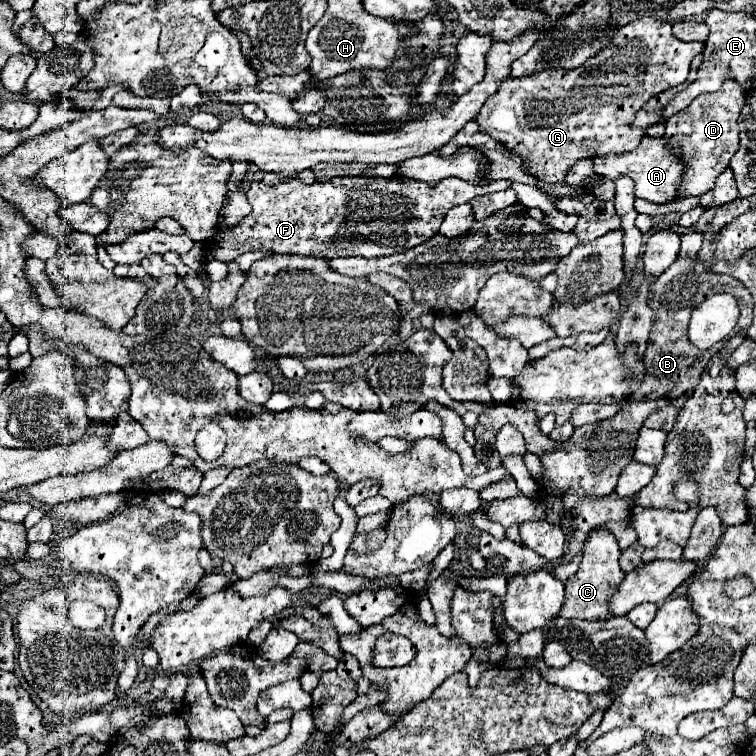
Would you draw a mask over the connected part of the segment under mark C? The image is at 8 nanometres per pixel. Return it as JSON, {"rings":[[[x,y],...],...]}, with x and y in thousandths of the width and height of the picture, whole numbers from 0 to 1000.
{"rings":[[[788,698],[780,704],[775,720],[772,720],[772,738],[767,743],[765,757],[749,767],[749,791],[741,807],[741,815],[746,817],[770,817],[770,820],[799,820],[807,817],[804,812],[804,794],[820,775],[820,767],[825,767],[825,754],[817,746],[820,725],[815,712],[799,701]]]}

